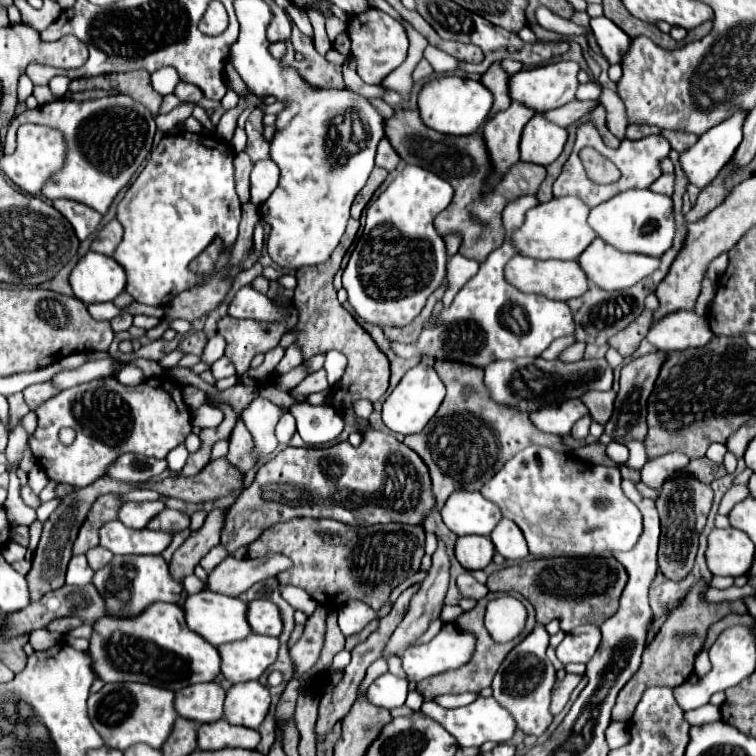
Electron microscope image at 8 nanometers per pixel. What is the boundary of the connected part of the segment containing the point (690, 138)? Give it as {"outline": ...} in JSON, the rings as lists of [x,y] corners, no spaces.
{"outline":[[[663,130],[663,138],[669,140],[671,148],[677,152],[687,150],[693,142],[697,142],[695,134],[685,134],[685,132],[671,132],[671,130]]]}

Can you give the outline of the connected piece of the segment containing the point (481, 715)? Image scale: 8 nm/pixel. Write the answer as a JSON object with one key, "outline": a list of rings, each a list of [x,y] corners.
{"outline":[[[479,696],[475,702],[471,702],[471,704],[463,706],[463,708],[453,708],[453,710],[447,710],[447,708],[435,704],[435,702],[425,702],[421,706],[421,712],[427,714],[429,718],[433,718],[435,722],[443,724],[443,728],[457,738],[457,742],[459,742],[461,748],[467,748],[467,746],[479,748],[487,740],[497,742],[497,744],[509,742],[511,736],[513,736],[513,732],[515,732],[515,720],[511,718],[511,714],[507,710],[503,710],[495,702],[495,698],[483,698],[483,696]]]}

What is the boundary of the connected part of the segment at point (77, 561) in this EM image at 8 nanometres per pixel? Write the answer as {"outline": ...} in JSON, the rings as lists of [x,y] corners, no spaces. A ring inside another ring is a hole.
{"outline":[[[73,556],[69,562],[69,568],[67,568],[67,584],[69,586],[87,586],[87,584],[91,584],[93,574],[95,572],[87,564],[85,556]]]}

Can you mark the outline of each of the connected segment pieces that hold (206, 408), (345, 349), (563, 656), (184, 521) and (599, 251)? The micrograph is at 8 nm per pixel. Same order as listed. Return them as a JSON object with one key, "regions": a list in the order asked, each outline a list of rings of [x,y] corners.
{"regions":[[[[203,404],[197,410],[193,410],[193,426],[215,428],[221,424],[221,420],[223,420],[223,412],[209,406],[209,404]]],[[[351,218],[341,244],[337,246],[337,250],[333,252],[333,256],[327,262],[323,262],[319,266],[305,266],[305,268],[297,270],[297,274],[295,274],[297,288],[293,294],[293,306],[299,310],[299,320],[297,320],[297,326],[291,328],[291,332],[295,332],[295,344],[301,348],[303,358],[311,358],[315,354],[325,354],[329,350],[337,350],[347,358],[347,366],[345,366],[341,380],[335,386],[331,386],[331,390],[335,390],[335,392],[331,394],[329,404],[335,410],[341,408],[341,418],[351,426],[355,426],[355,420],[357,420],[353,404],[361,398],[365,398],[369,402],[379,400],[389,386],[389,374],[391,374],[391,370],[389,370],[391,364],[389,364],[387,356],[379,350],[379,346],[369,336],[369,332],[341,306],[341,302],[337,300],[337,290],[333,286],[333,276],[341,268],[341,260],[347,254],[349,246],[353,244],[357,230],[359,230],[359,220]]],[[[583,624],[567,632],[563,642],[557,646],[557,658],[563,666],[571,662],[587,664],[599,646],[599,626]]],[[[167,508],[163,510],[161,514],[157,514],[149,524],[147,528],[149,530],[161,530],[161,532],[169,532],[169,534],[179,534],[183,530],[187,530],[191,524],[189,520],[189,514],[187,512],[181,512],[181,510],[175,510],[175,508]]],[[[595,238],[579,256],[579,264],[591,284],[603,290],[623,290],[651,276],[659,268],[661,260],[647,254],[615,250],[611,244]]]]}

